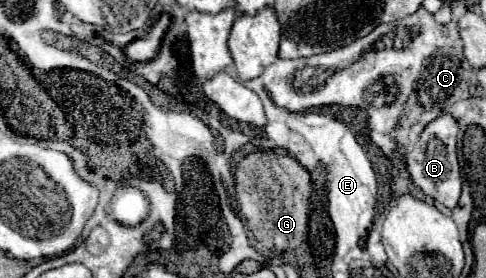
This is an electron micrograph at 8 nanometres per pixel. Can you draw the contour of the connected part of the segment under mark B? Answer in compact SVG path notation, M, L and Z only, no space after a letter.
M441 114L425 126L425 130L419 134L419 140L413 146L413 152L405 156L407 172L411 174L413 184L419 190L423 190L425 196L433 198L435 202L445 204L451 210L457 206L461 196L461 171L457 154L455 154L457 132L459 132L459 126L455 118L449 114Z

